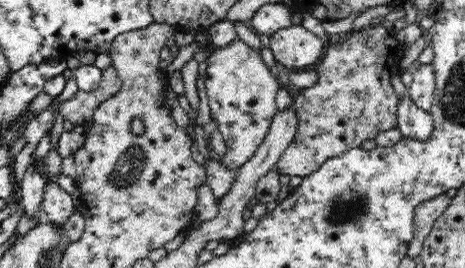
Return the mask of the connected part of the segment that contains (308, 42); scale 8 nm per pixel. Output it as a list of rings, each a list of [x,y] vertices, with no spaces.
[[[302,24],[288,26],[270,35],[270,50],[275,60],[288,70],[306,70],[321,59],[325,41]]]

